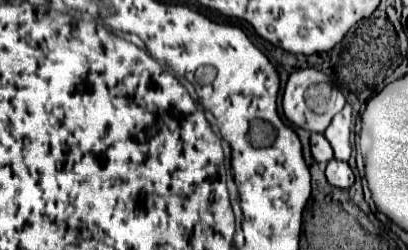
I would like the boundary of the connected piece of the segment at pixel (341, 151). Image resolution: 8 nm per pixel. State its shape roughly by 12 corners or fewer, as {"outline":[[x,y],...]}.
{"outline":[[347,104],[325,130],[335,158],[351,154],[351,106]]}

